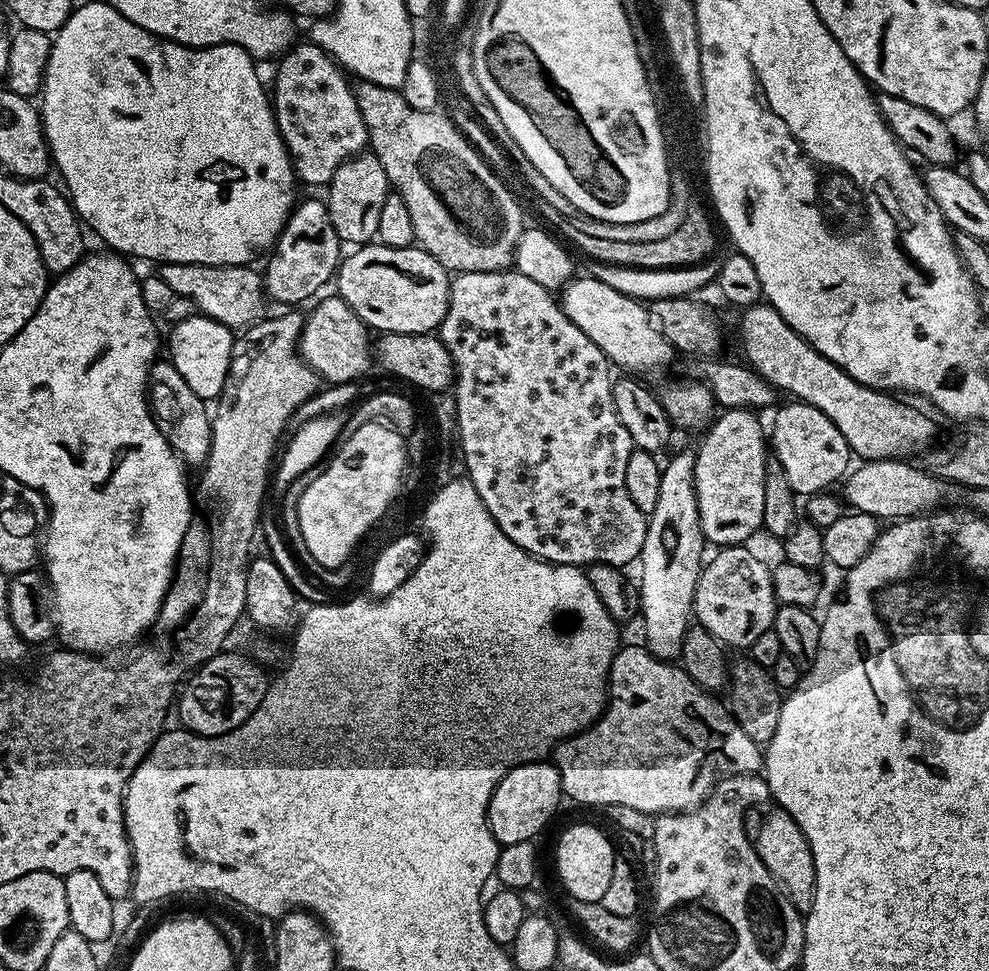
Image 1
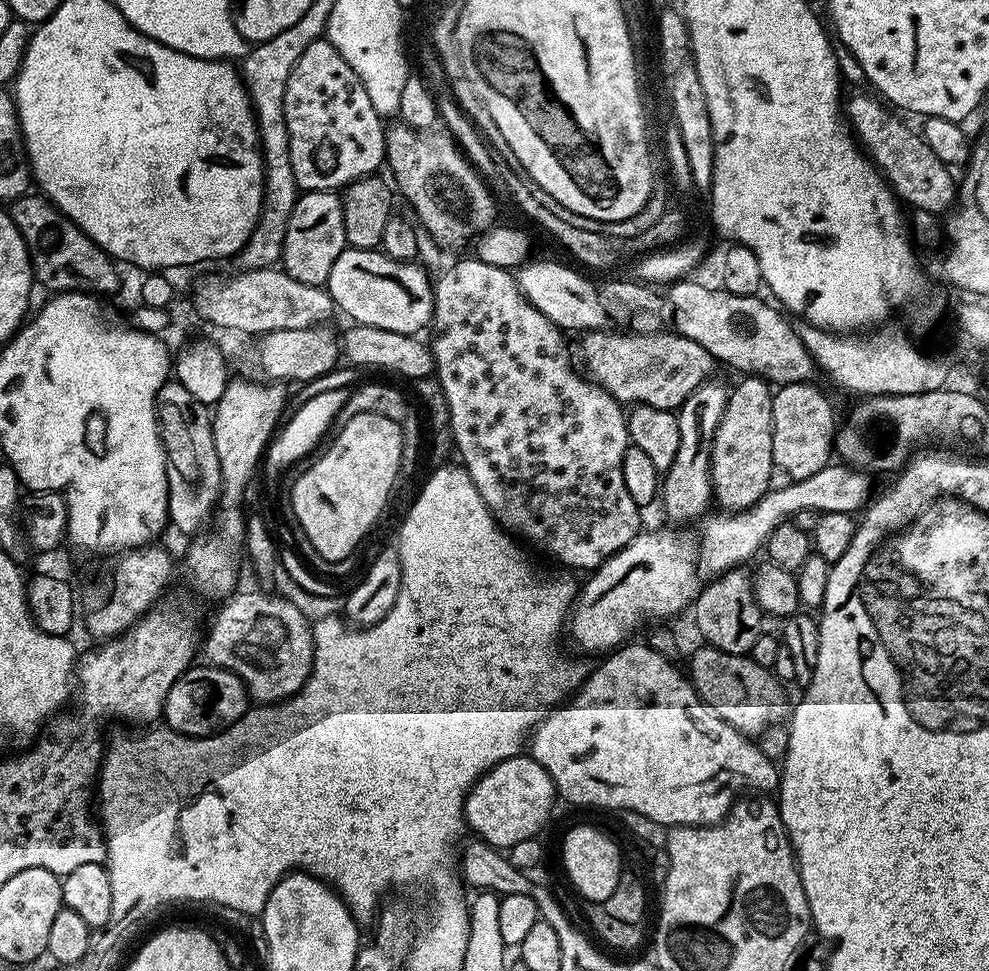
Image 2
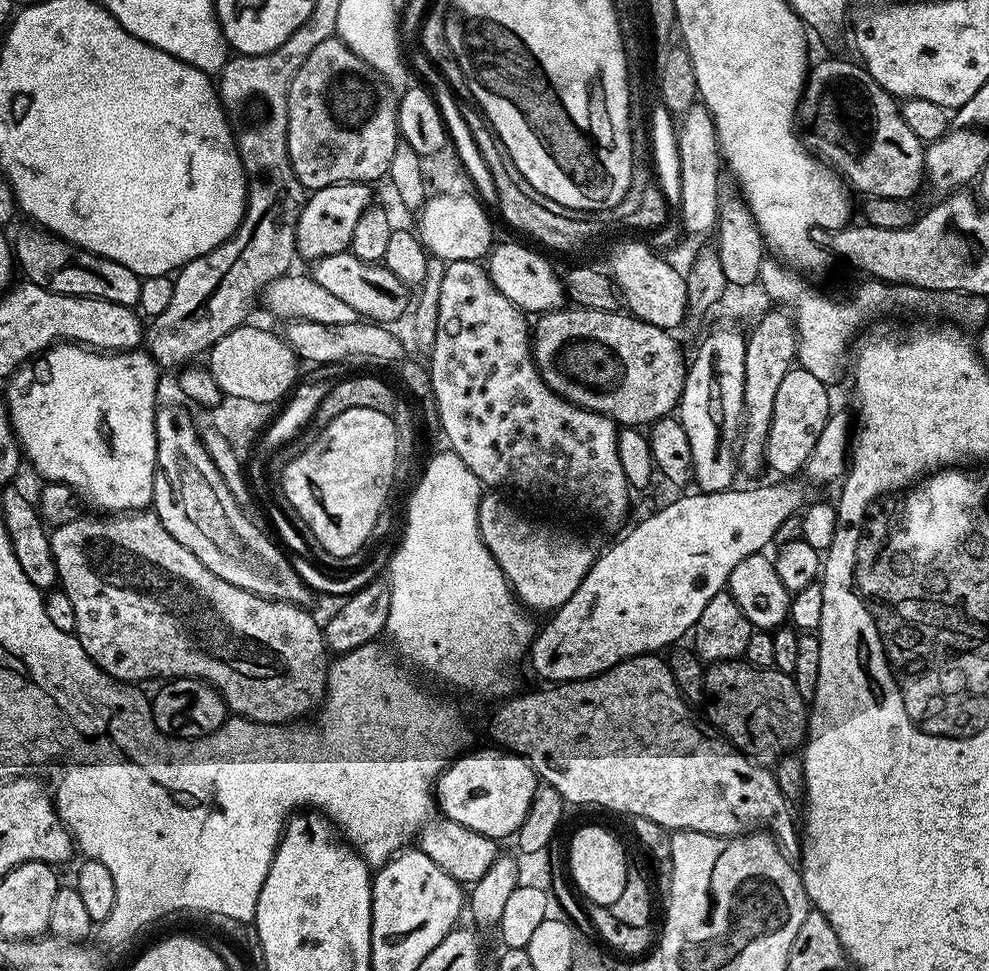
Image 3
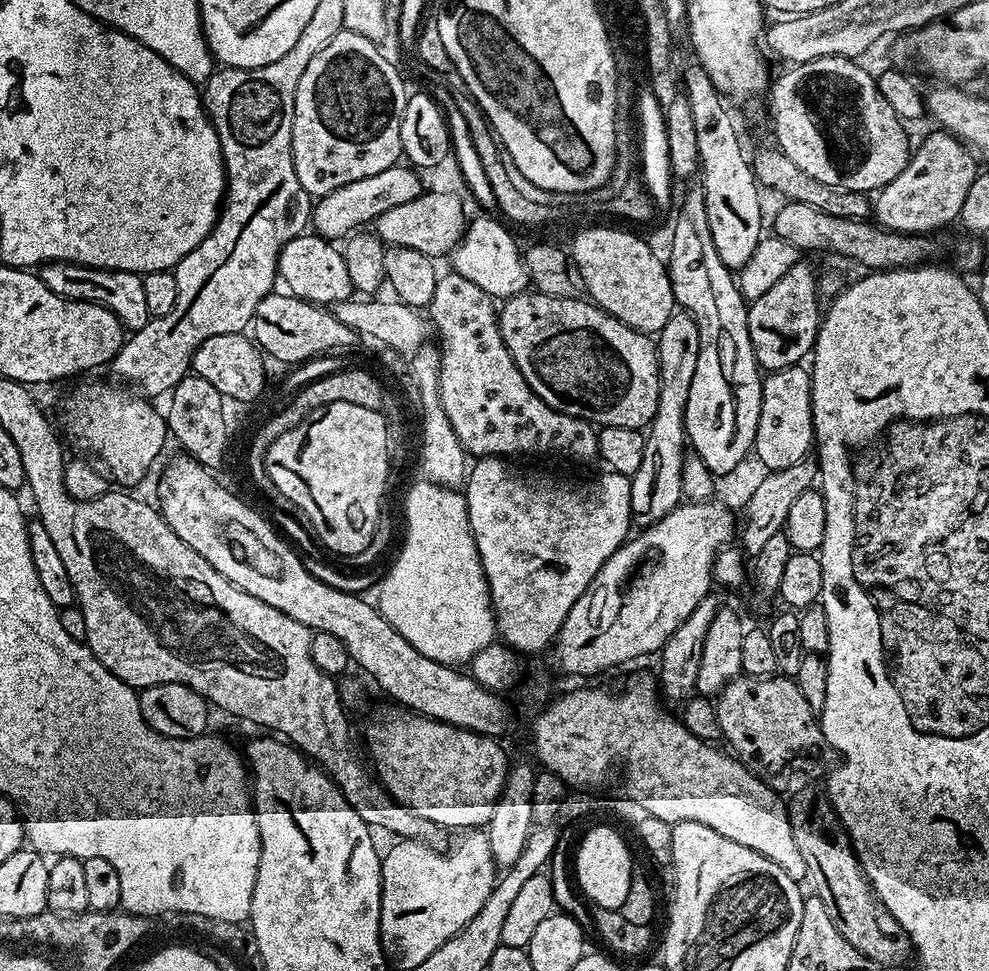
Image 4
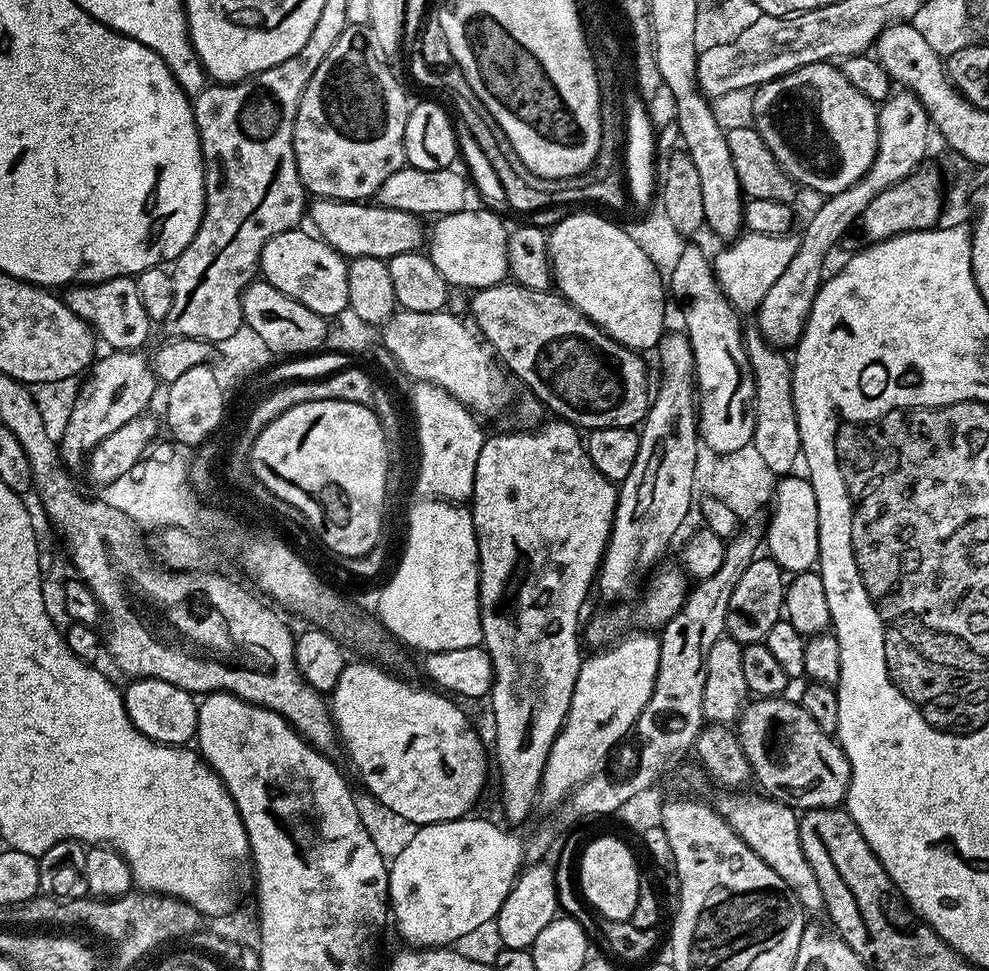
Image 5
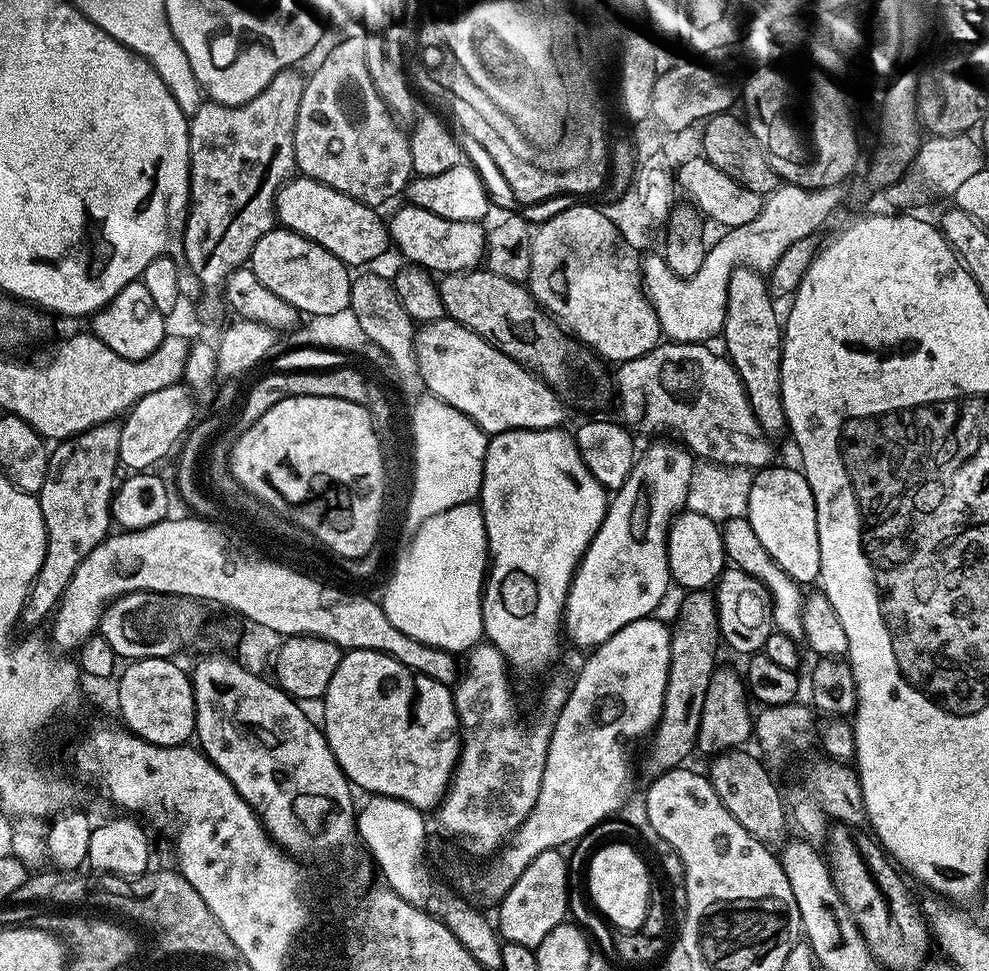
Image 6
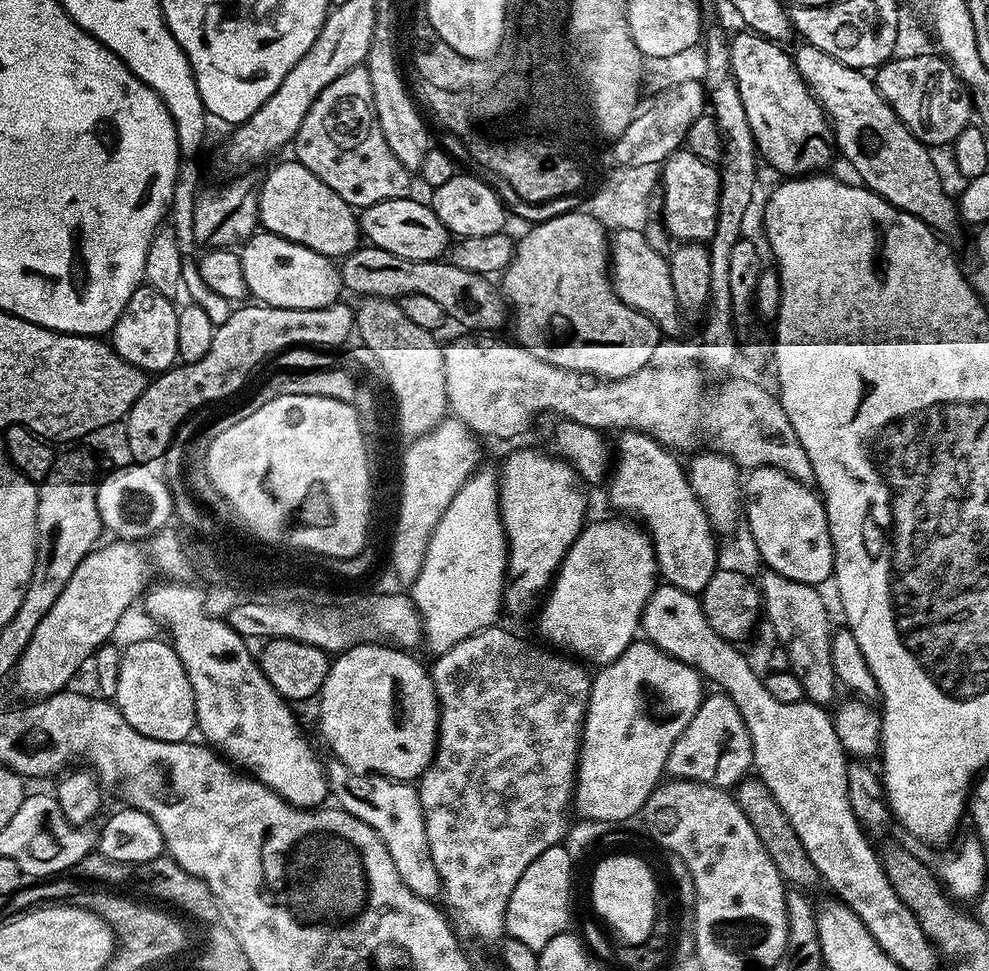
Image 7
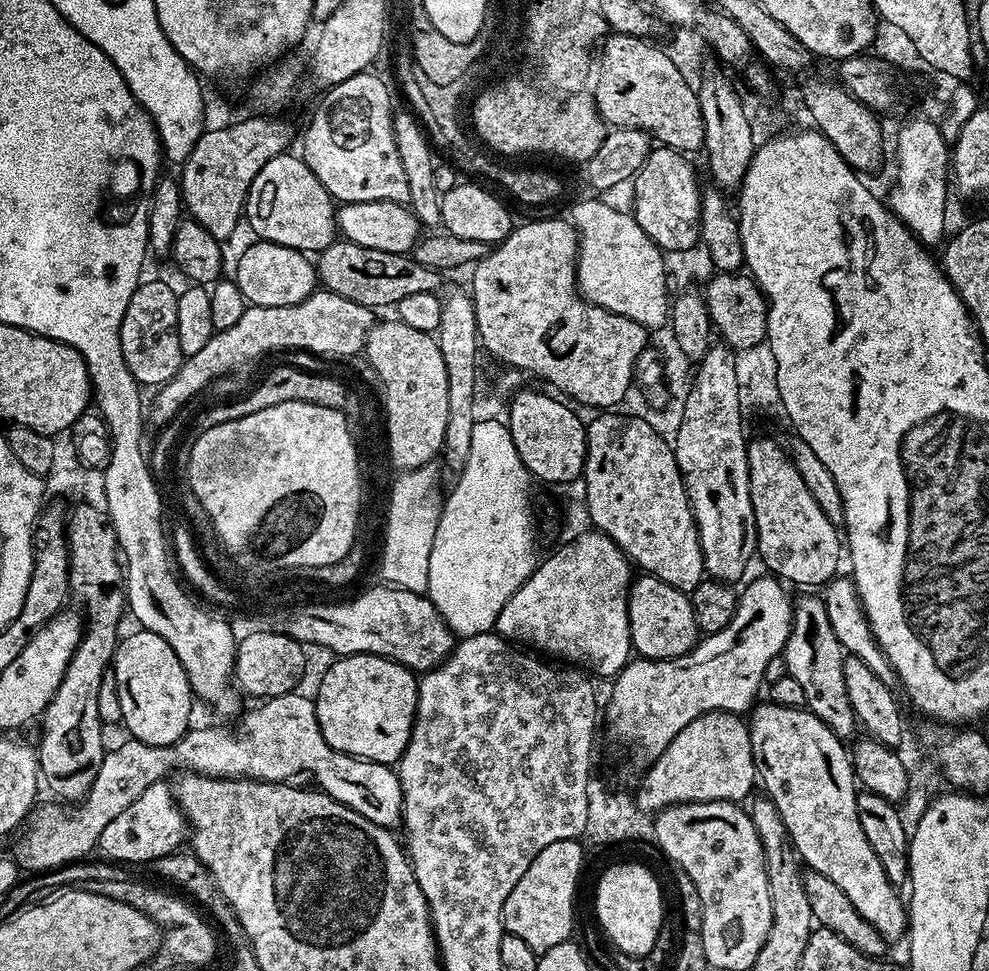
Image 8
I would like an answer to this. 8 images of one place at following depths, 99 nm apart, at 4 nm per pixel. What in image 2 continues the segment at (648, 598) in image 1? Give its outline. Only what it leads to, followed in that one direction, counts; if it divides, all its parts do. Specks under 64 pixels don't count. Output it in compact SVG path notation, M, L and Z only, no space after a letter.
M709 378L694 389L678 409L678 454L662 476L662 504L664 500L664 512L673 525L687 525L684 524L687 520L699 521L709 511L708 503L713 503L712 439L718 422L722 422L728 394L727 387L723 388L716 378Z

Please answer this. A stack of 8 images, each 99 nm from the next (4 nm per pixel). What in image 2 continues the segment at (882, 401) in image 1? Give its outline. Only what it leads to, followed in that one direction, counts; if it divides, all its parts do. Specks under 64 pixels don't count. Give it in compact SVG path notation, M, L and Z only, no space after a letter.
M681 278L667 289L669 292L666 292L670 320L672 316L673 322L676 323L675 331L679 335L698 342L698 346L702 346L710 353L713 361L720 363L721 360L722 363L737 368L740 374L759 376L761 380L767 380L776 386L811 381L812 375L817 375L818 369L811 354L808 353L808 345L802 342L799 331L795 327L792 329L793 321L775 303L763 304L759 295L730 294L720 286L707 288L706 285L692 279Z

